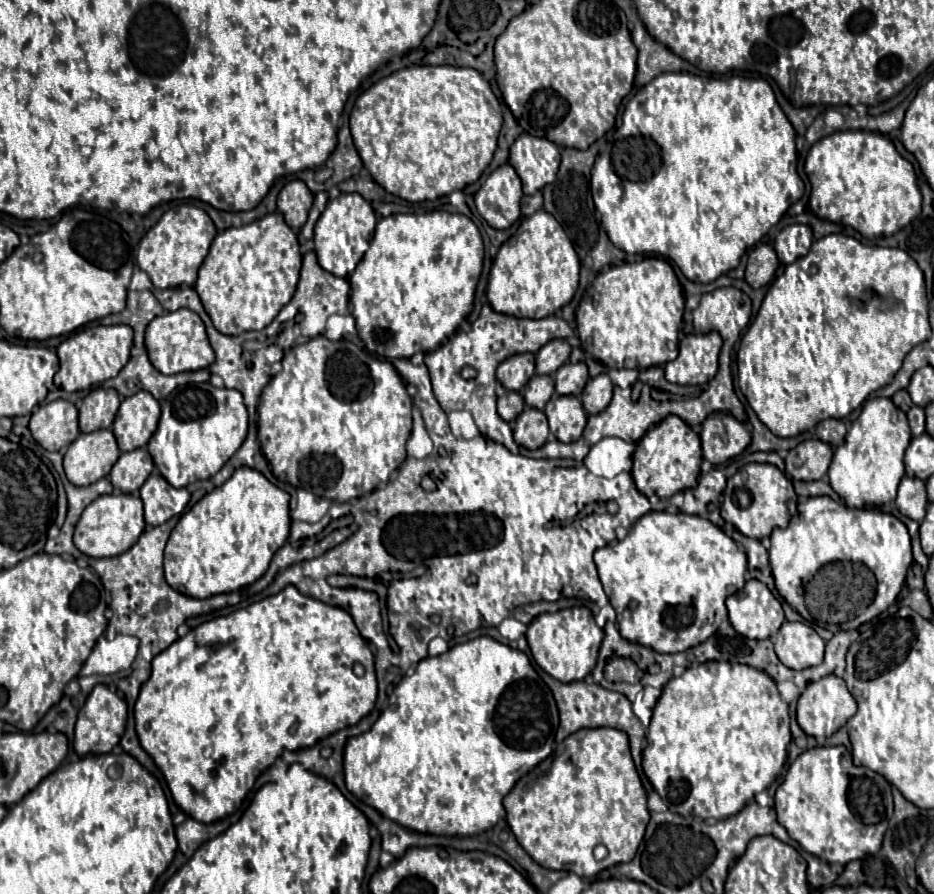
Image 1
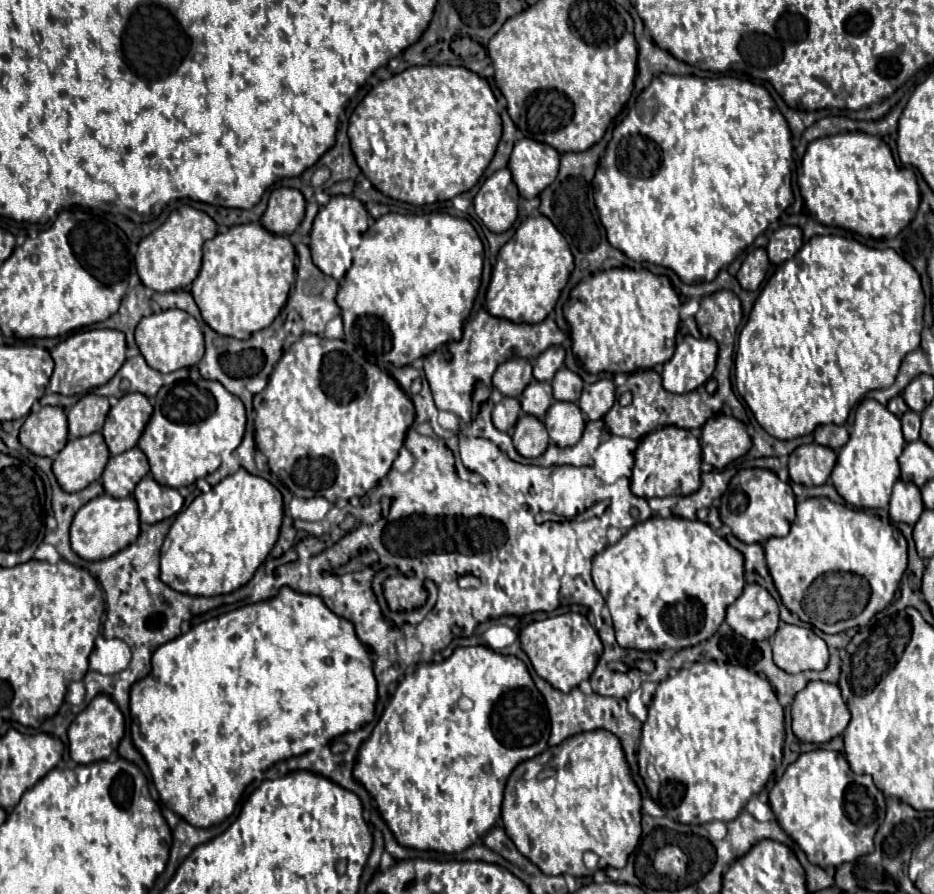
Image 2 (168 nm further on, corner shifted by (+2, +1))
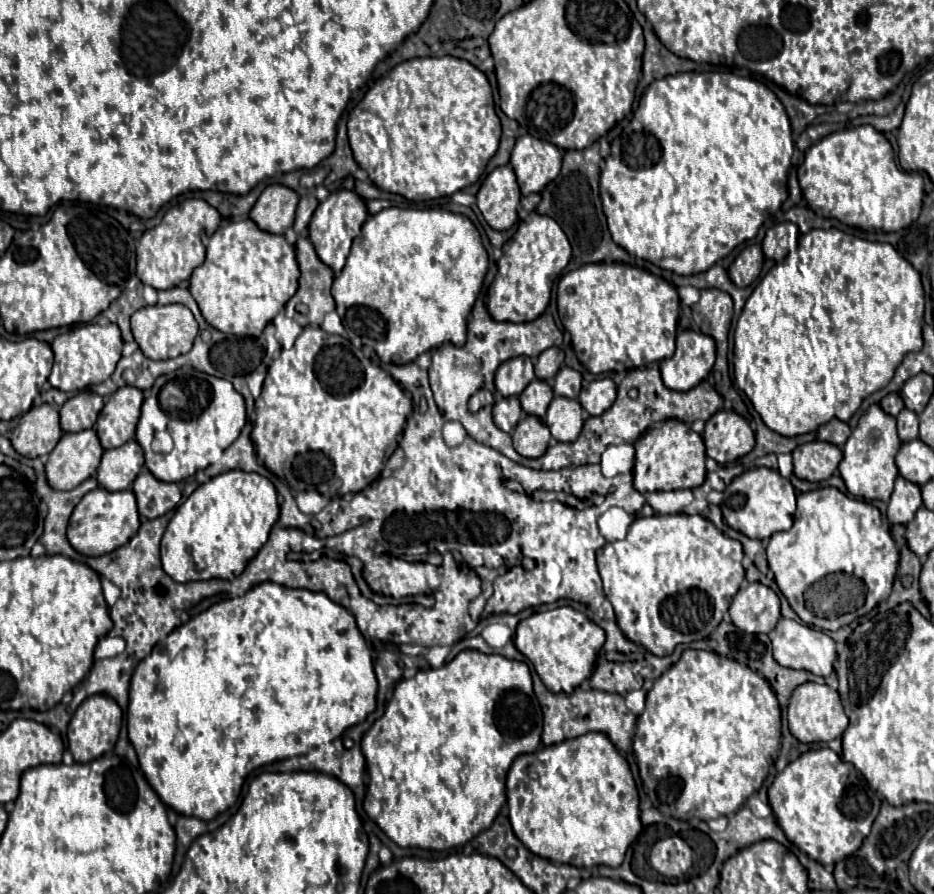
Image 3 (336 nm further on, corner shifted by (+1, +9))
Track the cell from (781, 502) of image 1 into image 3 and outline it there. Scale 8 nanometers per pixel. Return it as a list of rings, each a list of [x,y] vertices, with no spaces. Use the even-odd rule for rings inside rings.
[[[755,467],[745,471],[741,477],[733,479],[733,483],[723,491],[723,519],[747,537],[767,539],[777,531],[787,531],[793,525],[796,512],[797,494],[789,479],[783,479],[779,471],[767,467]]]

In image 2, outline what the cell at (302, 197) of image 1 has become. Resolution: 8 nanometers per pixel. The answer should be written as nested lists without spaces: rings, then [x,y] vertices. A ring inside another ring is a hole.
[[[280,187],[270,193],[268,207],[260,217],[260,223],[266,231],[288,237],[302,223],[304,211],[306,211],[306,199],[302,197],[302,193],[296,189]]]

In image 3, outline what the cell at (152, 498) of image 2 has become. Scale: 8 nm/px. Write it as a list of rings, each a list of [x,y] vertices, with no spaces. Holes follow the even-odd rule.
[[[149,471],[137,475],[133,483],[133,493],[137,497],[139,513],[147,519],[155,519],[175,509],[182,498],[177,483],[165,483],[155,479]]]

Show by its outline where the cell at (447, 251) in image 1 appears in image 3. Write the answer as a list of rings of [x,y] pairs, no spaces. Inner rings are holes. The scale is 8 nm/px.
[[[389,207],[367,217],[331,295],[351,341],[371,345],[383,363],[405,365],[441,343],[465,343],[467,315],[485,273],[487,251],[469,217],[442,208]]]

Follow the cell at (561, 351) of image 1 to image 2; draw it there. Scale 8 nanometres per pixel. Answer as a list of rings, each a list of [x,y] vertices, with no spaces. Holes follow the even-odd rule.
[[[548,347],[534,361],[534,377],[536,377],[536,381],[552,381],[554,373],[562,365],[564,365],[564,349],[562,347]]]

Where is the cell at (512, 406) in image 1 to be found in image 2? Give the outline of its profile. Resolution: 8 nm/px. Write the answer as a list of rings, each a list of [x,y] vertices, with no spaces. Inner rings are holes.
[[[504,397],[498,405],[494,405],[492,409],[492,423],[496,429],[500,431],[508,431],[510,427],[516,425],[518,417],[520,417],[522,409],[520,409],[520,401],[514,397]]]

